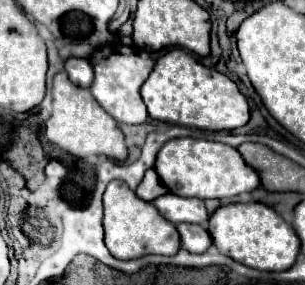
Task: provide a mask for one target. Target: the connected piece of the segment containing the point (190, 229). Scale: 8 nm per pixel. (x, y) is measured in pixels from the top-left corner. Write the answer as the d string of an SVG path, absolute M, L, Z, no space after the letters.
M180 223L178 225L180 241L182 247L190 253L204 253L212 245L212 237L202 225L190 225L190 223Z

